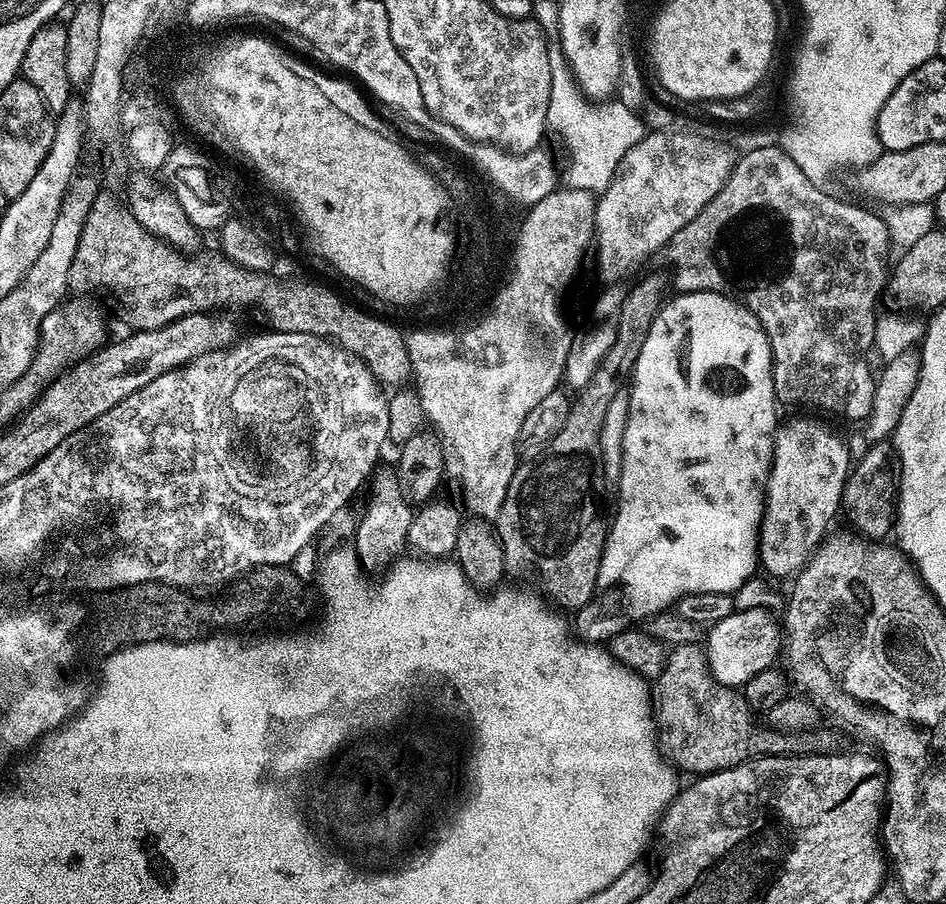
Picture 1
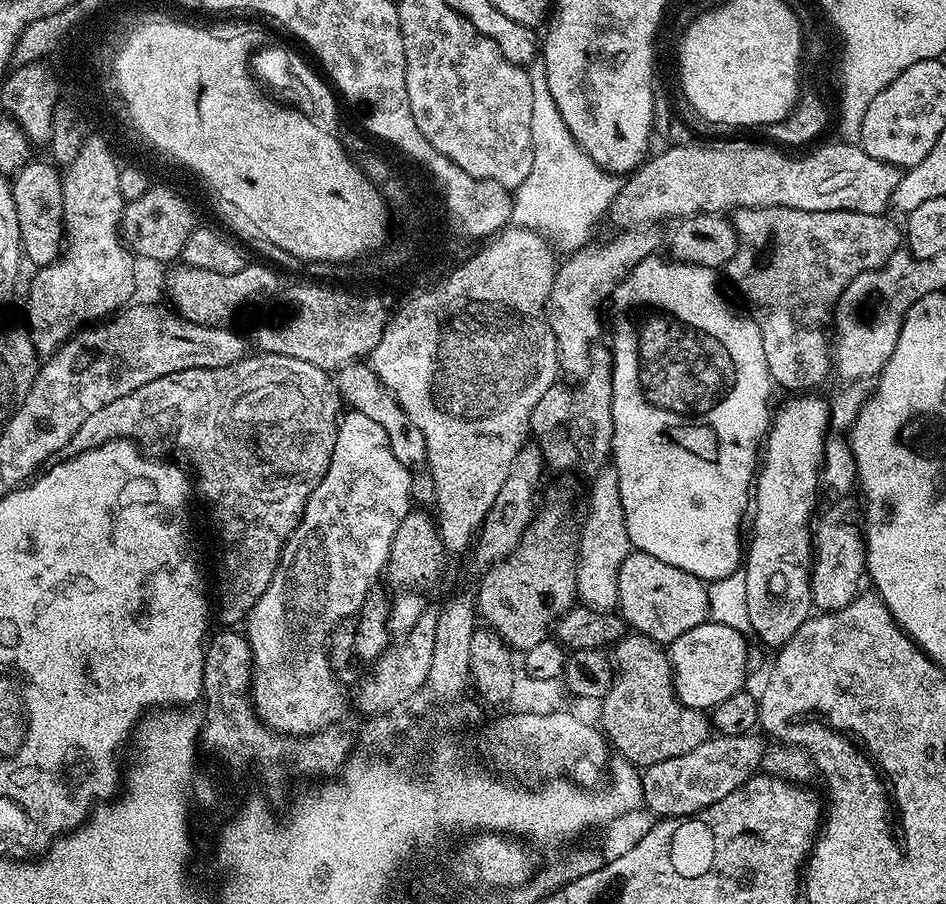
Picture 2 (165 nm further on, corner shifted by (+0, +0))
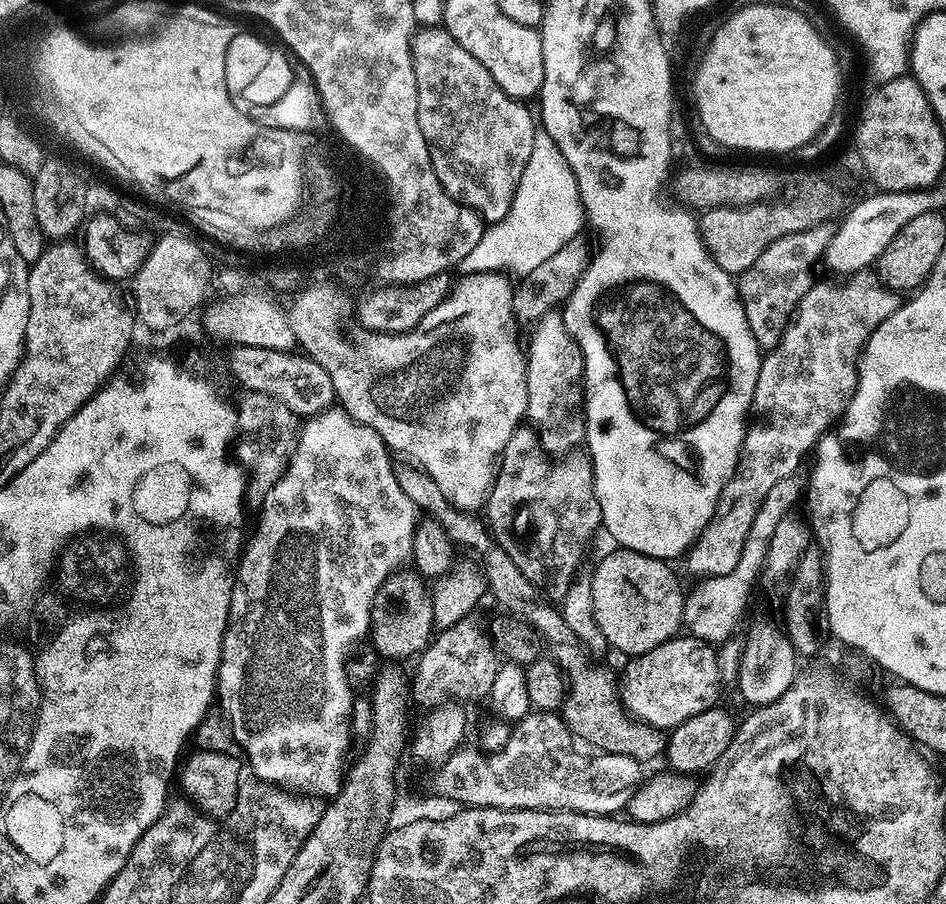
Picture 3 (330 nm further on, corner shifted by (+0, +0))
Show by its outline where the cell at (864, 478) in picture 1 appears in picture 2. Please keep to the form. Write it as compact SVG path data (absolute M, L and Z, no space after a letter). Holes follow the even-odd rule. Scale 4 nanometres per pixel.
M837 499L829 503L824 517L817 519L814 524L814 555L810 569L810 600L813 605L817 604L820 612L836 612L839 608L845 608L852 599L855 599L861 591L860 576L866 572L866 545L864 533L858 523L858 508L851 504L851 499Z

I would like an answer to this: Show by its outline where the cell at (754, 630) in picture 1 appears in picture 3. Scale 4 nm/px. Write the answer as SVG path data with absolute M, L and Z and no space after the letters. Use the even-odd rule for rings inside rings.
M680 634L649 653L633 656L627 661L624 677L618 680L620 701L629 716L652 728L671 730L686 718L717 707L722 681L717 649L689 634Z

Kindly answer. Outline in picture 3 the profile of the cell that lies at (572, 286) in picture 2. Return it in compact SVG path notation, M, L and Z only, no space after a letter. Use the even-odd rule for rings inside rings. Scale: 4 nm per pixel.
M559 311L551 312L550 314L546 314L542 319L540 319L539 323L534 326L534 329L531 331L532 341L527 342L526 344L526 363L528 365L528 369L526 370L526 406L528 407L526 413L526 420L533 431L536 432L537 439L540 440L541 447L544 448L545 452L549 457L552 458L564 458L567 452L572 452L576 447L583 445L585 443L584 438L584 355L582 354L582 350L578 346L578 342L574 342L574 338L570 333L566 330L566 326L564 325L563 315Z

